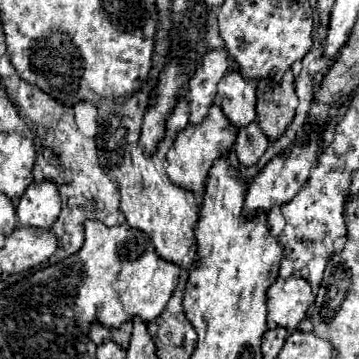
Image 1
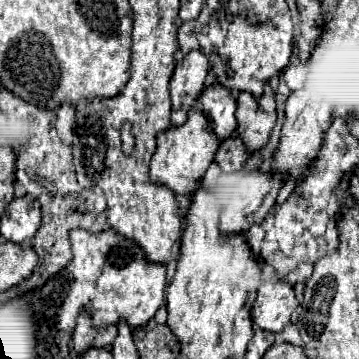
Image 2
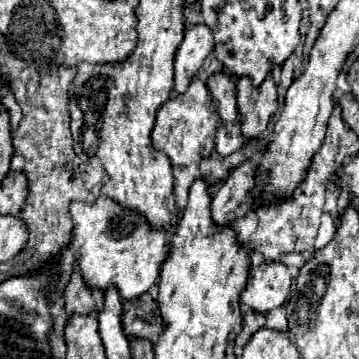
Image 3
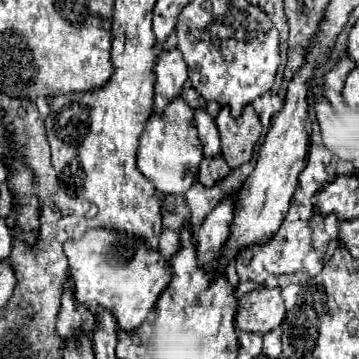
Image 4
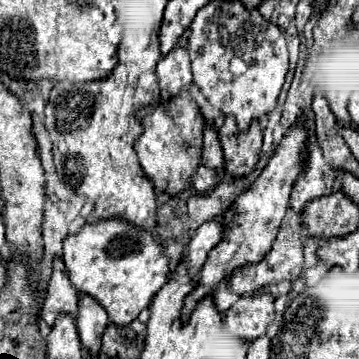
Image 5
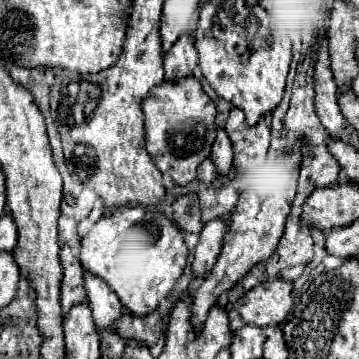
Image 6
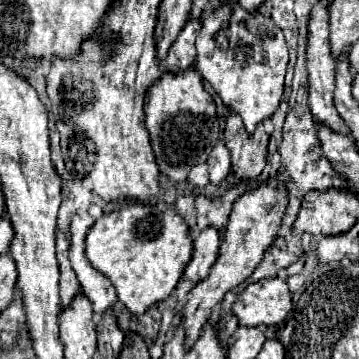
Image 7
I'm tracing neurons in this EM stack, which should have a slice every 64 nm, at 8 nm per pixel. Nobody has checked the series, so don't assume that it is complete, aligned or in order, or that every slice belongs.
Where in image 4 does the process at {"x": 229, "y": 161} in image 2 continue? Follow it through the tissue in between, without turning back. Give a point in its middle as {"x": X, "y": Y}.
{"x": 212, "y": 170}

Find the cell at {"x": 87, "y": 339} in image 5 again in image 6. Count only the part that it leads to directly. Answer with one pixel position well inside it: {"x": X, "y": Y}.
{"x": 107, "y": 307}

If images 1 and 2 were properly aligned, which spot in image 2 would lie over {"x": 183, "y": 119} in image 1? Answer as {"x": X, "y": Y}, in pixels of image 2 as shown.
{"x": 165, "y": 128}

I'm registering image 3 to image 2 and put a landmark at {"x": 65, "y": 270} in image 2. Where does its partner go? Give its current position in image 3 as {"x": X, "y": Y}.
{"x": 60, "y": 241}

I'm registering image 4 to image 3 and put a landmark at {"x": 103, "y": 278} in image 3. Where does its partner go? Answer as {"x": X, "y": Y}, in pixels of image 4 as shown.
{"x": 99, "y": 313}

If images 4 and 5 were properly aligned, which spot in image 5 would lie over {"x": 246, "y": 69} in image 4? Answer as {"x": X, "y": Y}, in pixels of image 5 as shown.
{"x": 254, "y": 76}

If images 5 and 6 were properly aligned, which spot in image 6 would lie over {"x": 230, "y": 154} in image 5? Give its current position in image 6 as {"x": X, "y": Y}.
{"x": 241, "y": 143}

